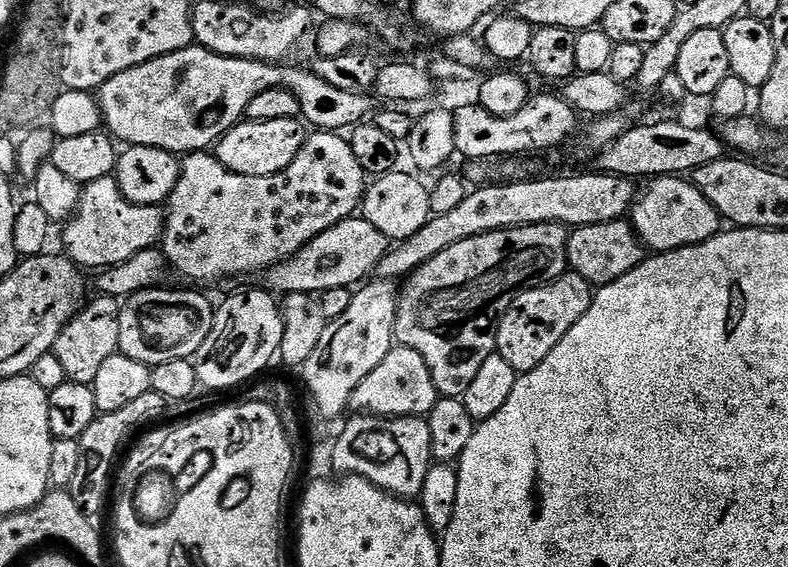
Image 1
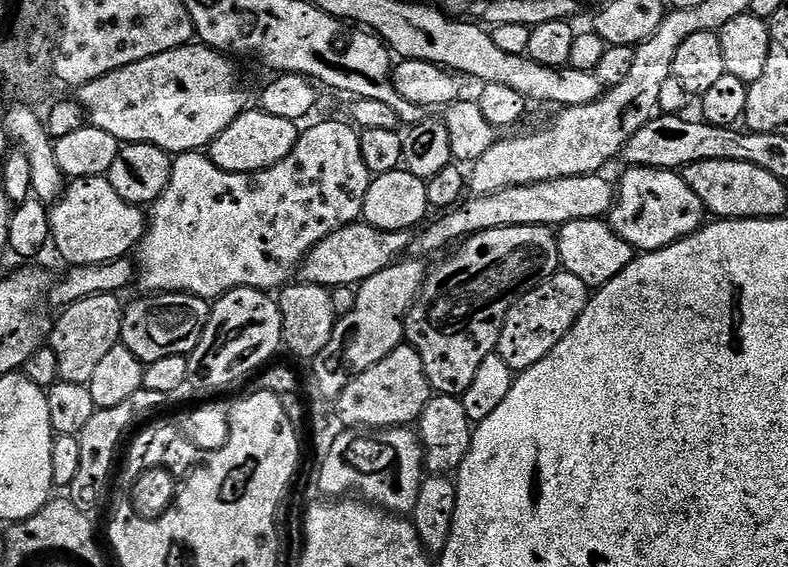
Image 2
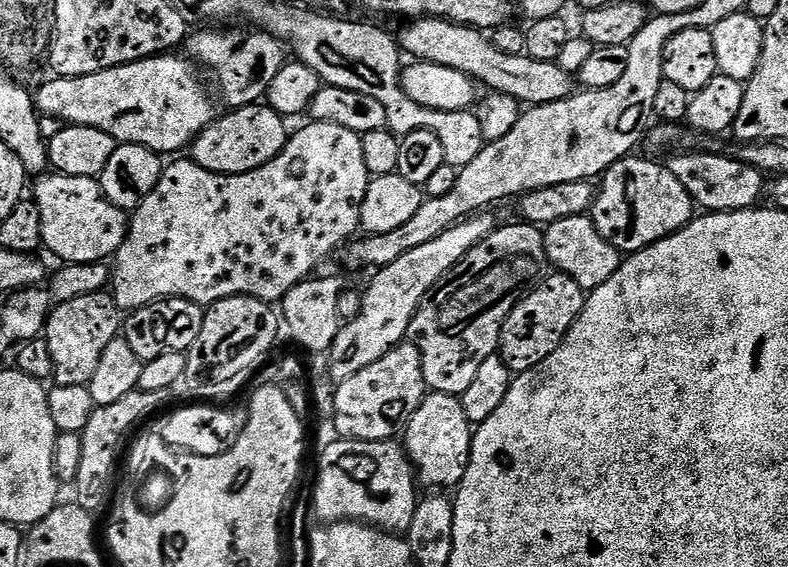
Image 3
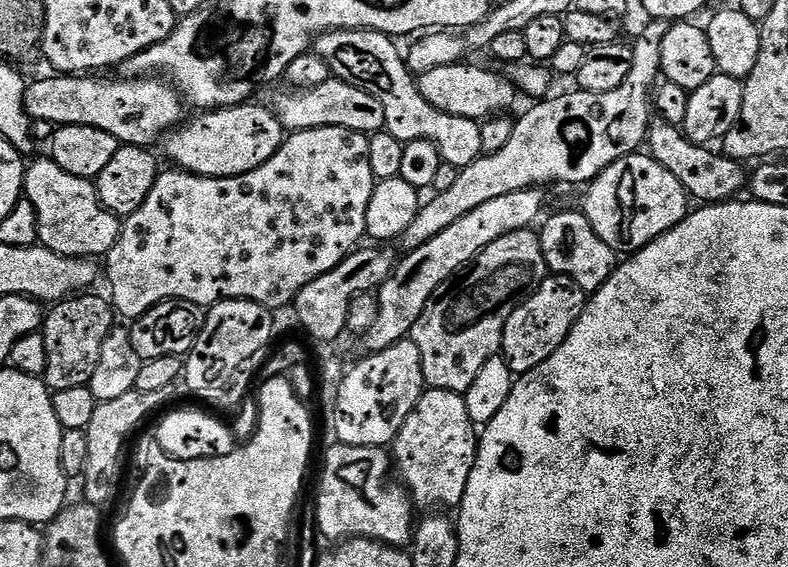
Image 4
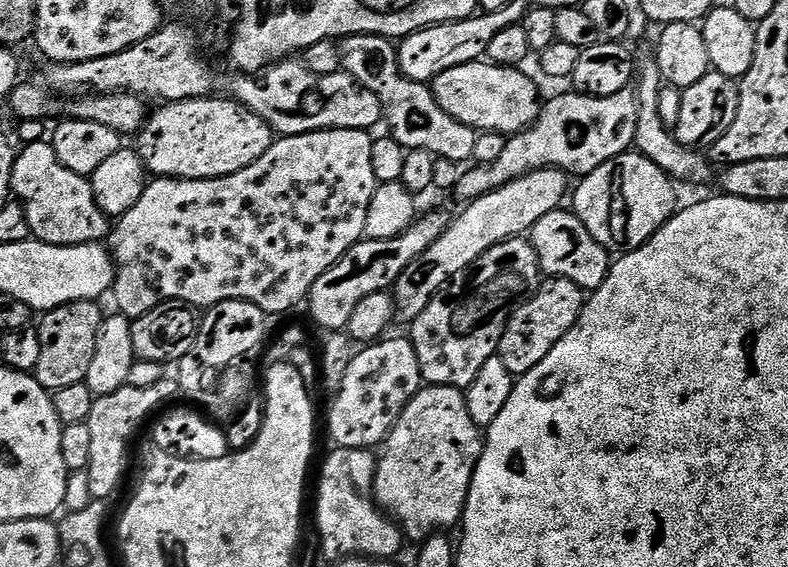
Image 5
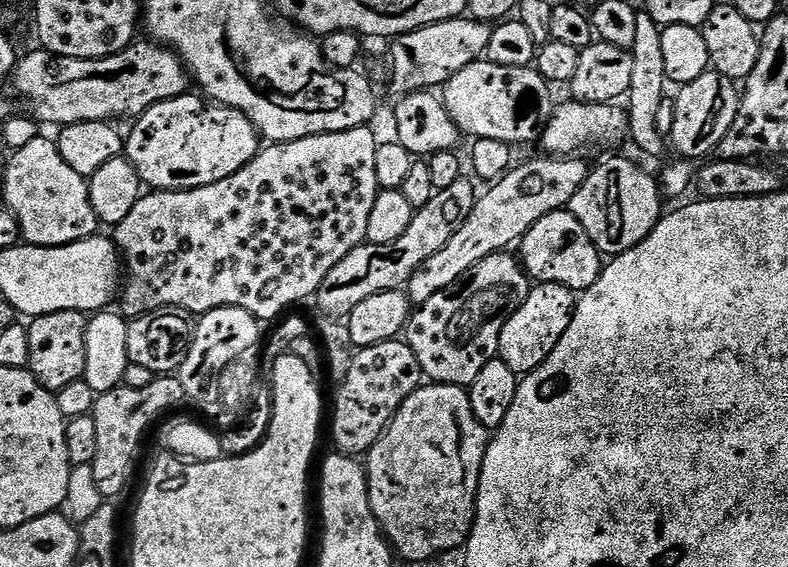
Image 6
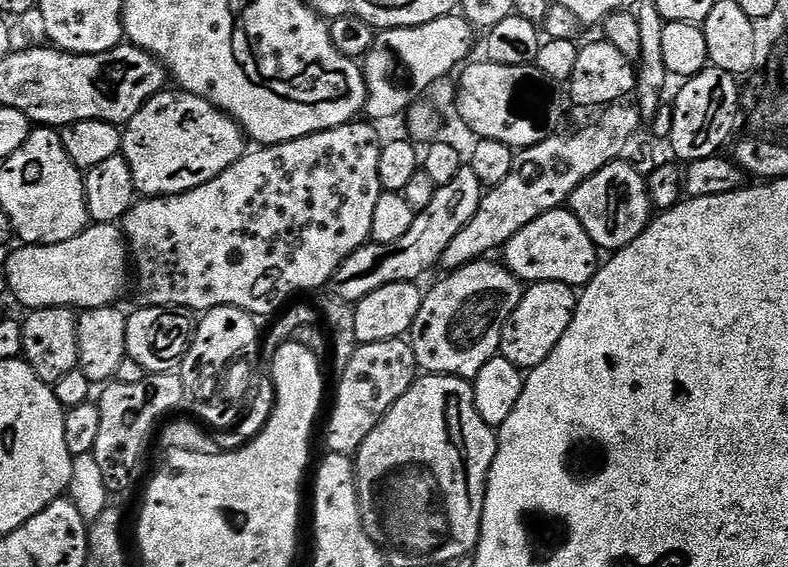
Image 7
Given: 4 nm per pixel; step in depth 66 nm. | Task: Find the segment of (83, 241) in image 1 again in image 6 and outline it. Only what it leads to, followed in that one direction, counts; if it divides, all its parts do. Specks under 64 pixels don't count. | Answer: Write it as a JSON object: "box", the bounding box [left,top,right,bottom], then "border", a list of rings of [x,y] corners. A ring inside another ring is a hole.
{"box":[2,134,98,248],"border":[[[38,134],[34,142],[15,149],[2,184],[3,203],[18,218],[21,237],[27,243],[53,248],[97,235],[98,221],[94,206],[90,206],[87,179],[66,166],[55,139],[47,140],[44,134]]]}

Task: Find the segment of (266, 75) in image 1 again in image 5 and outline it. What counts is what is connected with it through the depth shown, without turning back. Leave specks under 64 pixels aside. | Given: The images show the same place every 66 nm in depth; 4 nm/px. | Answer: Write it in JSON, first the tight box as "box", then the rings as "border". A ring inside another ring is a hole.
{"box":[6,83,146,138],"border":[[[17,83],[14,91],[8,95],[6,107],[16,115],[17,121],[42,120],[47,121],[48,116],[59,117],[60,111],[64,108],[63,115],[74,120],[85,120],[86,122],[98,122],[102,126],[110,126],[110,130],[119,132],[121,137],[128,138],[128,135],[139,133],[144,126],[146,111],[144,112],[145,101],[138,96],[132,96],[128,92],[109,92],[107,94],[80,94],[75,98],[68,98],[63,104],[61,97],[55,91],[49,90],[43,83],[24,84]]]}

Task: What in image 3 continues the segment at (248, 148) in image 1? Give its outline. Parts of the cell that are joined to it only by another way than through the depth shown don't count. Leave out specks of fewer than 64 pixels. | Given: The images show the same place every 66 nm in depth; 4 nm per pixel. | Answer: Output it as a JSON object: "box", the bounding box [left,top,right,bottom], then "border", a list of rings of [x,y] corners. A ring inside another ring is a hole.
{"box":[190,103,290,176],"border":[[[267,103],[248,104],[225,113],[221,120],[220,117],[213,119],[208,128],[192,141],[190,156],[198,166],[211,172],[220,172],[224,176],[246,174],[266,166],[266,162],[273,160],[286,146],[290,128],[284,125],[287,123]]]}

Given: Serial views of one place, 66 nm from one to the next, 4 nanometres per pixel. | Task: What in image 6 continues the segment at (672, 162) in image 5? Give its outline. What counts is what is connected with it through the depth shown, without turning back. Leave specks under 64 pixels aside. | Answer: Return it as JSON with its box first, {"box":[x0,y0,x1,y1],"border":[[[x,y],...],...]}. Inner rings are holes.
{"box":[626,10,670,156],"border":[[[646,10],[637,11],[638,26],[634,29],[634,46],[631,54],[634,58],[633,79],[626,97],[626,111],[628,114],[628,131],[633,140],[648,156],[660,156],[664,152],[666,140],[660,134],[656,119],[659,107],[666,98],[664,87],[669,87],[670,81],[666,74],[664,56],[662,55],[662,28],[655,18]]]}

